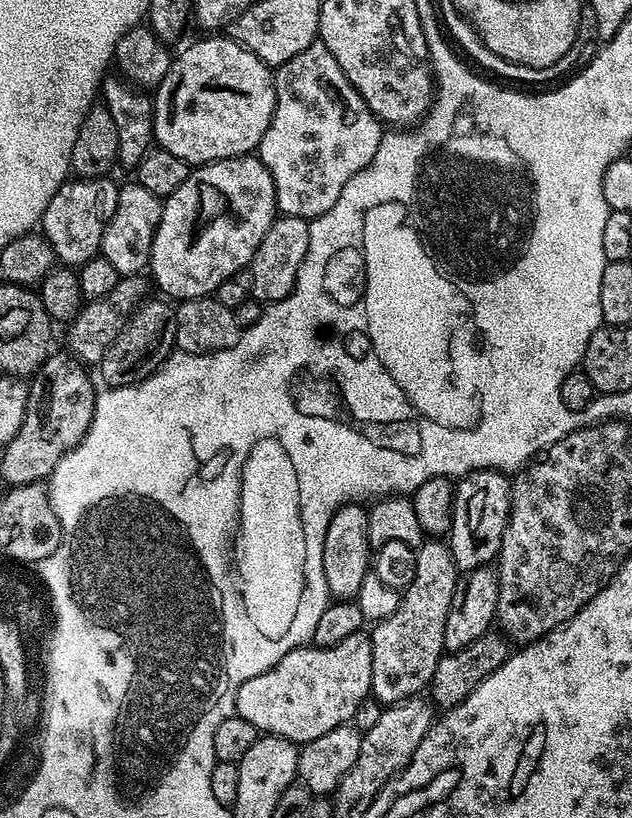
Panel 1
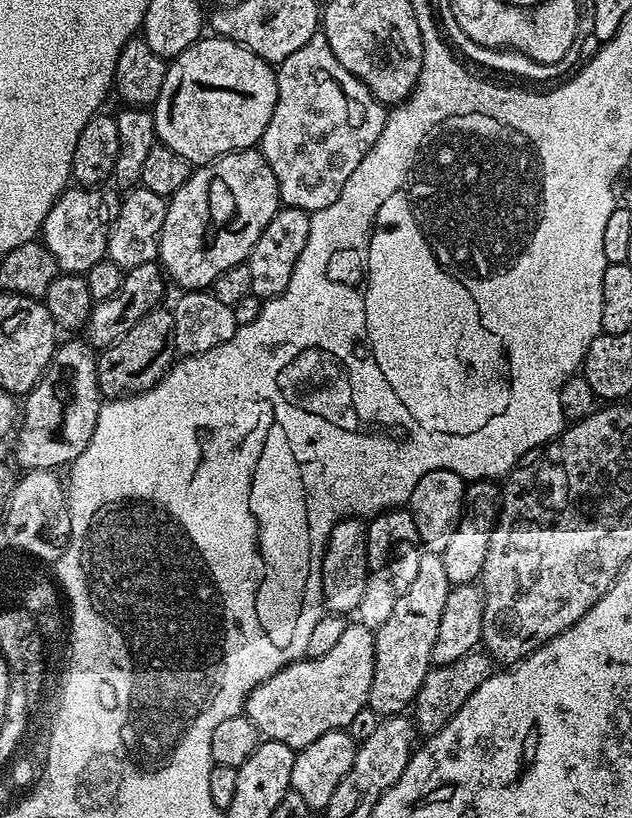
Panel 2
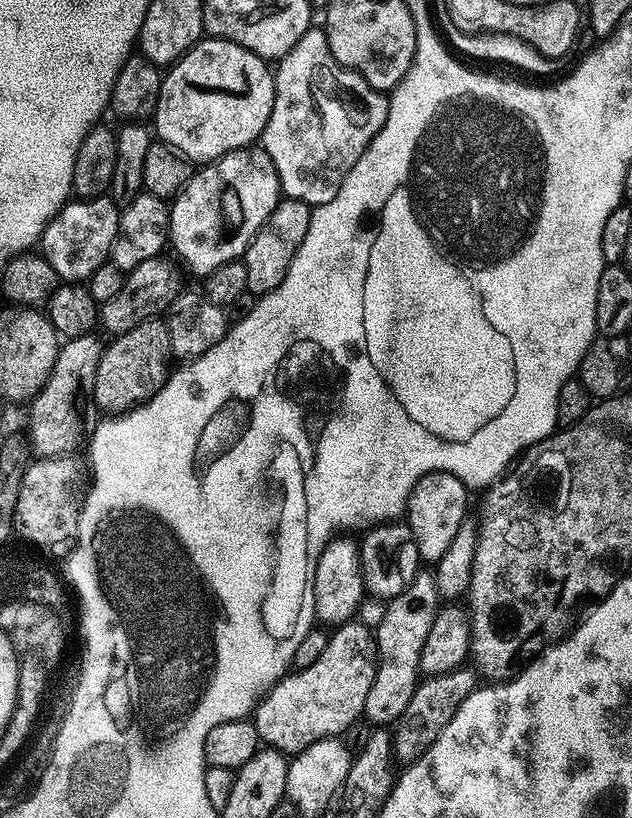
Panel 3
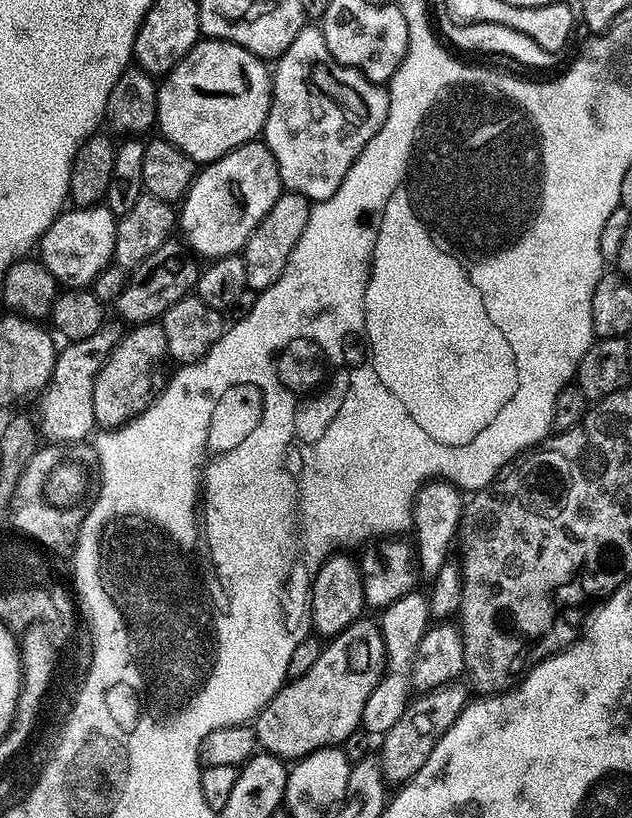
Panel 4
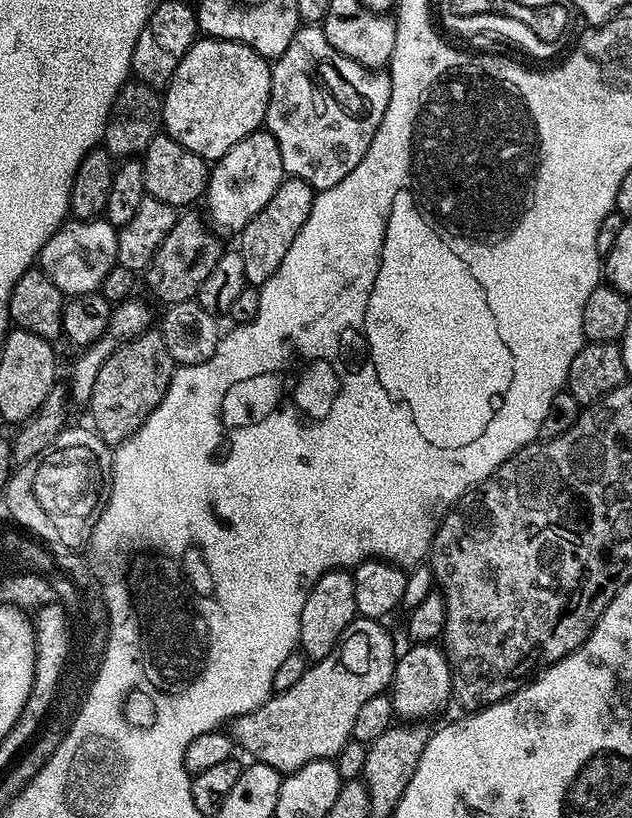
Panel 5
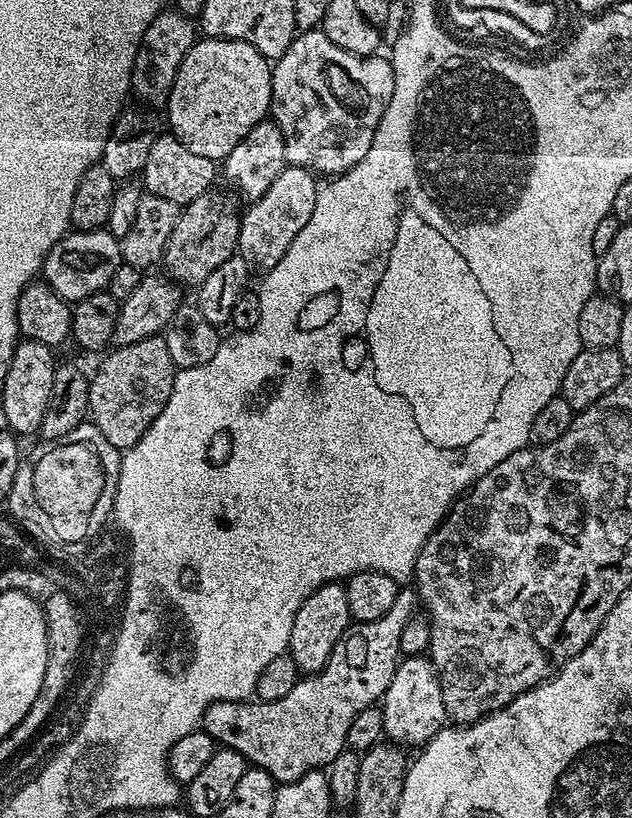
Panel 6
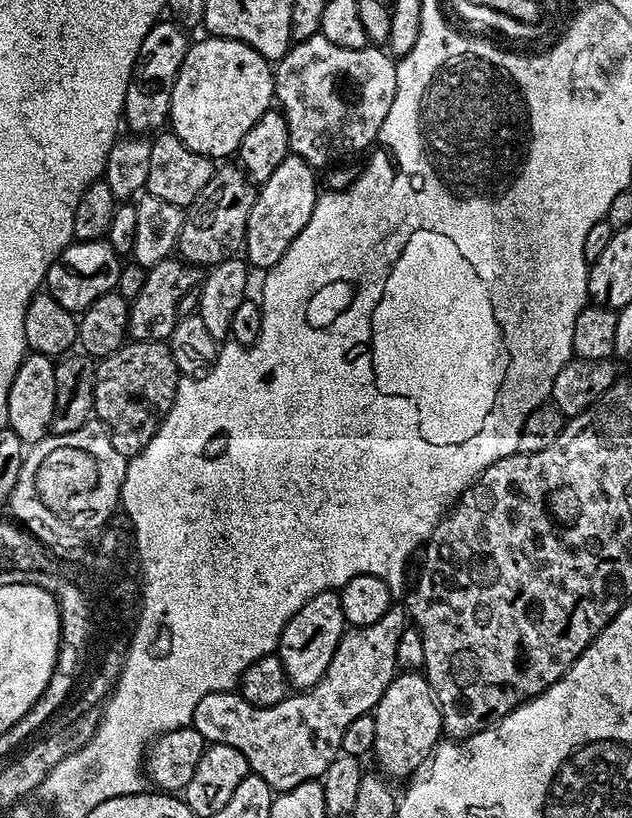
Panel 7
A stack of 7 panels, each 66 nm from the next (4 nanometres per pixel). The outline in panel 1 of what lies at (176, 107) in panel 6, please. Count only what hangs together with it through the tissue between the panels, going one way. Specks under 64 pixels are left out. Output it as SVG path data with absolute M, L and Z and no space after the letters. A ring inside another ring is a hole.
M216 36L213 40L200 40L173 59L166 78L155 89L152 105L154 140L159 147L170 150L170 154L182 158L190 166L246 156L259 149L260 139L266 134L275 109L276 85L269 65L231 38L223 40Z

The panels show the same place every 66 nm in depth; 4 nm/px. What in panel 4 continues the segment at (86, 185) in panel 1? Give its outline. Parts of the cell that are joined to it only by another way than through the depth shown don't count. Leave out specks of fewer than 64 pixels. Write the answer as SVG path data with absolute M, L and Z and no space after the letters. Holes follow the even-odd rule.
M93 206L90 208L69 207L61 212L60 217L46 230L46 234L40 239L38 245L38 259L44 263L46 270L54 274L54 278L68 288L83 288L91 285L98 274L109 264L113 263L114 238L116 237L117 217L106 206Z

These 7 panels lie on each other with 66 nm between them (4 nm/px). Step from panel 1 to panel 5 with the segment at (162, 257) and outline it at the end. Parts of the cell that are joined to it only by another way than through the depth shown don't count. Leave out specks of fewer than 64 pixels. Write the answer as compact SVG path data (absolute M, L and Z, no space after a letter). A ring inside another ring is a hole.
M257 130L250 133L238 146L231 148L221 160L211 165L208 174L206 201L208 200L207 223L213 232L221 237L238 234L274 198L274 190L286 178L282 166L282 150L278 150L278 142L274 134L266 130Z

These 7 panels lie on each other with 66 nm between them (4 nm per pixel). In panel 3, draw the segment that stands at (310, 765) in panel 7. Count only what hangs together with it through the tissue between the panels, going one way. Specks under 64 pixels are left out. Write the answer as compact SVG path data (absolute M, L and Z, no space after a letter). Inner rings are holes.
M356 623L339 625L329 635L326 650L322 650L322 658L318 658L318 662L299 670L289 671L256 705L254 709L256 733L267 747L285 754L295 754L306 750L306 746L319 740L339 737L351 724L357 723L363 717L366 694L370 694L370 686L376 677L378 657L373 629Z

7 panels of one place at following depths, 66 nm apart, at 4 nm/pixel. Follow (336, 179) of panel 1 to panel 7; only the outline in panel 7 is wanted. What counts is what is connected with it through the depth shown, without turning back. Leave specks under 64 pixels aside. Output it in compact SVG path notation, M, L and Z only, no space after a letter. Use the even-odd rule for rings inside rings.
M321 35L295 41L288 53L275 65L274 75L274 100L286 118L291 155L302 158L317 170L327 169L340 162L343 156L352 156L363 148L371 149L377 143L382 122L386 122L386 113L394 103L394 90L398 86L396 60L383 47L346 50L346 46L334 46L330 38Z

